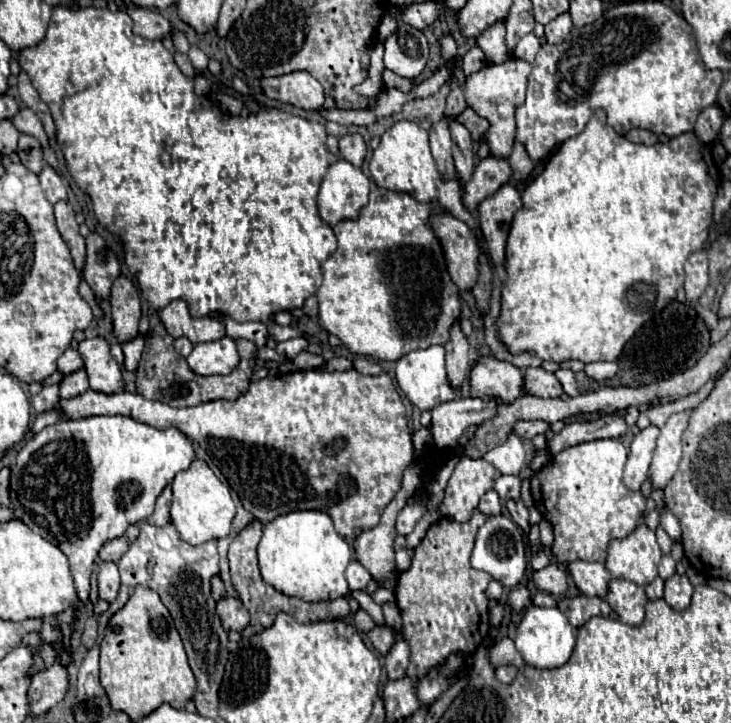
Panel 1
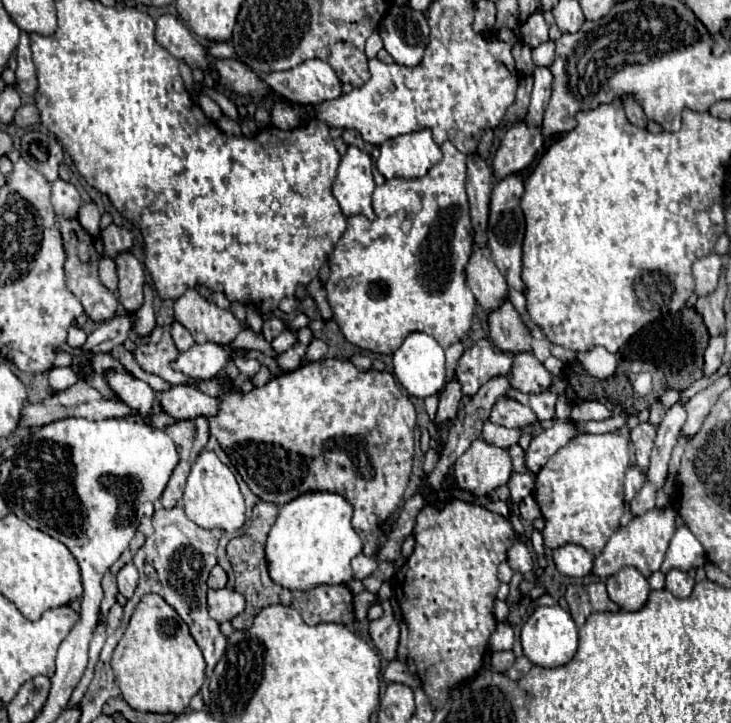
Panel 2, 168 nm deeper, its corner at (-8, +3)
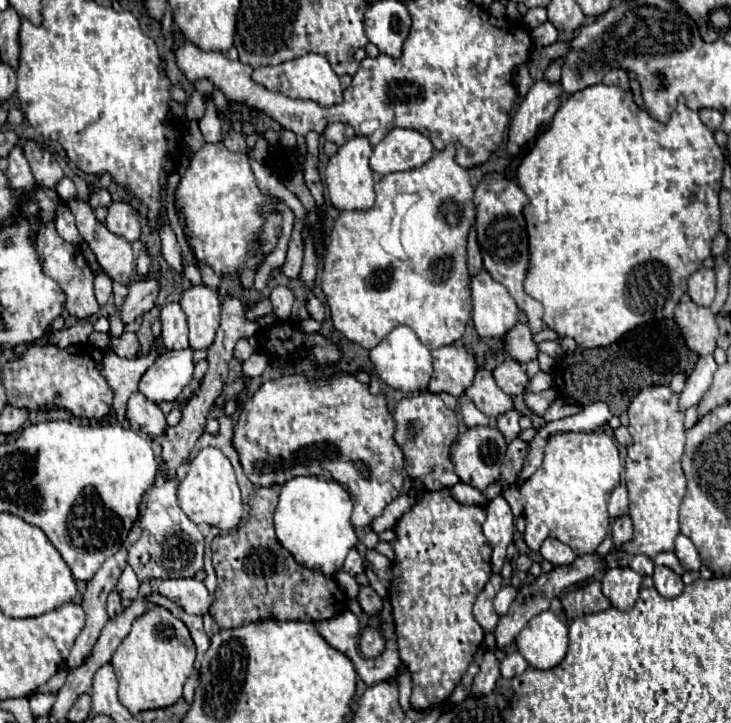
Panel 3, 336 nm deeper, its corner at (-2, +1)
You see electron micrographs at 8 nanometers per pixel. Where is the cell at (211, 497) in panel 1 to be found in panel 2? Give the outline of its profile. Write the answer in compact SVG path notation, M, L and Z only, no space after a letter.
M200 452L198 460L192 464L192 470L188 474L186 486L184 486L184 496L182 496L182 506L186 516L198 524L200 528L206 530L224 530L224 532L234 532L240 530L246 522L244 516L244 498L240 494L238 482L234 474L230 472L228 466L224 466L214 452Z

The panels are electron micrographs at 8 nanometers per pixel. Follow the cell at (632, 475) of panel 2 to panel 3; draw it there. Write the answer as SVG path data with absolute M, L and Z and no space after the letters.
M620 484L612 492L612 496L608 500L608 514L610 514L610 518L618 518L618 516L628 514L628 490L624 484Z

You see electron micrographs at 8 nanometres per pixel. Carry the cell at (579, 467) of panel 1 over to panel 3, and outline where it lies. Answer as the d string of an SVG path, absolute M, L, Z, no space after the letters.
M588 432L588 434L558 434L548 440L546 454L542 466L522 482L520 492L524 496L524 520L526 520L526 530L524 530L524 540L530 550L538 550L540 544L552 536L558 538L560 542L568 544L578 556L592 554L598 544L604 540L608 534L610 526L610 516L606 510L608 498L612 490L620 482L620 473L624 470L624 463L620 458L619 449L612 436L606 432Z

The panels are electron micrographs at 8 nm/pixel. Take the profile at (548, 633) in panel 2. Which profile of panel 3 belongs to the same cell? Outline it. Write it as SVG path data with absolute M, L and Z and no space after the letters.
M552 610L540 612L522 628L516 646L530 666L540 670L554 668L566 656L568 628Z

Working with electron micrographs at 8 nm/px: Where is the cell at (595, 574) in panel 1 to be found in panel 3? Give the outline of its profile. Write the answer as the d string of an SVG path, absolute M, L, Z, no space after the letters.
M546 538L540 546L540 554L544 560L548 560L554 566L568 566L576 558L574 550L556 538Z

